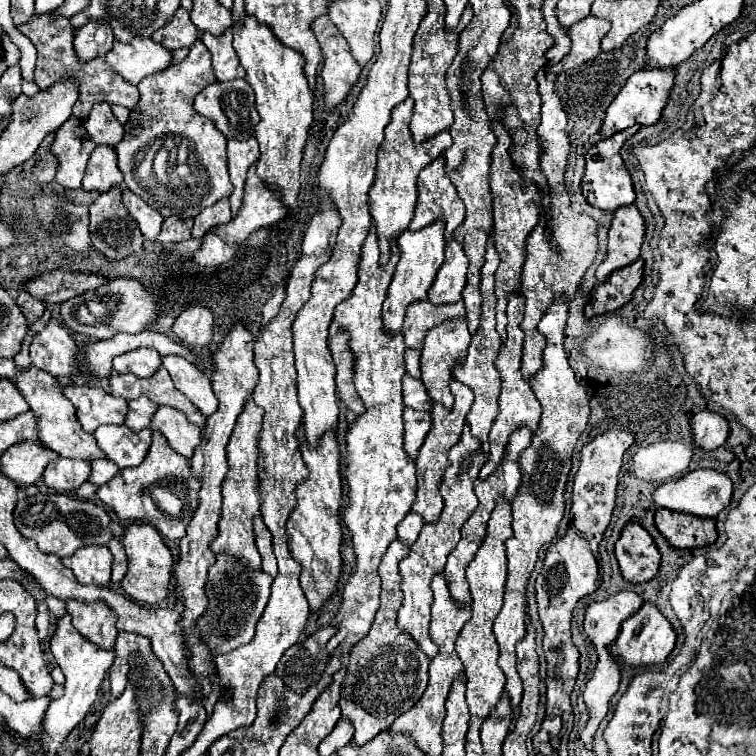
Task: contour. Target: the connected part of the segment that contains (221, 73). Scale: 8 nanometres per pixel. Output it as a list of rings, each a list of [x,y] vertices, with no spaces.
[[[232,29],[220,37],[202,33],[202,43],[212,55],[212,71],[218,81],[230,81],[236,77],[246,77],[246,71],[240,67],[238,55],[232,47]]]

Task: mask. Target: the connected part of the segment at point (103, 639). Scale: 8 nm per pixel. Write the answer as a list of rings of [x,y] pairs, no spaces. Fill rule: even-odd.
[[[76,599],[66,601],[66,611],[72,617],[72,623],[76,623],[76,629],[94,641],[102,649],[114,647],[116,641],[116,613],[104,603],[82,603]]]

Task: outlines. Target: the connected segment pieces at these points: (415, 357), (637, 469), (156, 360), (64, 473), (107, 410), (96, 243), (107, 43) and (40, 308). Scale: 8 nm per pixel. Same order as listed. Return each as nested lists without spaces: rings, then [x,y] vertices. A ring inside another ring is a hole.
[[[406,349],[404,358],[406,371],[408,371],[414,379],[420,379],[420,350]]]
[[[658,441],[640,447],[632,457],[634,475],[656,483],[666,483],[668,479],[682,477],[692,461],[692,449],[692,443],[680,441]]]
[[[134,349],[114,357],[114,371],[132,373],[138,377],[152,377],[162,365],[162,357],[154,349]]]
[[[56,459],[44,471],[44,483],[58,493],[76,491],[90,477],[90,463],[80,459]]]
[[[64,385],[62,393],[76,409],[76,419],[86,433],[94,433],[100,425],[122,425],[126,417],[126,399],[114,397],[98,387]]]
[[[112,187],[110,191],[98,195],[96,201],[90,205],[90,239],[92,239],[92,247],[96,251],[100,251],[110,261],[124,259],[124,257],[136,253],[138,249],[142,249],[142,241],[144,241],[144,237],[138,229],[138,223],[134,223],[130,219],[128,211],[122,207],[120,199],[122,199],[120,187]]]
[[[86,23],[82,31],[74,37],[74,51],[78,61],[92,61],[106,55],[114,43],[114,35],[106,23]]]
[[[22,291],[22,293],[18,295],[16,303],[18,303],[18,307],[22,309],[24,317],[28,319],[28,323],[38,321],[38,319],[42,317],[44,309],[46,309],[46,305],[44,305],[40,299],[34,299],[34,297],[32,297],[30,293],[26,293],[26,291]]]

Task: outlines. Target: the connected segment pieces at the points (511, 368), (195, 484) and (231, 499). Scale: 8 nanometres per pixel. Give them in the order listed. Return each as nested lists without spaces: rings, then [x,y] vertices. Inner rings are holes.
[[[512,293],[510,299],[508,299],[508,307],[506,307],[506,315],[508,315],[508,325],[506,325],[506,341],[502,345],[502,349],[498,351],[498,357],[494,361],[498,373],[500,373],[500,399],[498,399],[498,415],[494,419],[494,425],[490,429],[490,457],[486,459],[484,467],[480,469],[480,479],[486,479],[486,475],[490,475],[494,469],[500,467],[500,461],[504,457],[504,451],[506,451],[506,445],[508,445],[508,437],[514,429],[518,429],[520,425],[528,425],[532,431],[536,431],[538,427],[538,421],[540,421],[540,403],[534,395],[534,391],[530,389],[530,385],[522,379],[522,373],[520,373],[520,359],[522,359],[522,341],[524,341],[524,333],[520,329],[520,323],[522,323],[522,315],[524,315],[524,295],[522,293]]]
[[[160,431],[152,433],[152,447],[146,455],[146,459],[136,465],[136,467],[128,467],[122,469],[112,481],[110,485],[100,487],[98,491],[98,499],[106,505],[112,505],[114,513],[118,515],[118,519],[146,519],[162,537],[166,539],[180,539],[184,535],[184,529],[192,517],[192,513],[198,509],[198,491],[200,491],[200,481],[192,475],[190,471],[190,461],[184,459],[182,455],[178,455],[166,441],[166,437]],[[154,487],[164,487],[166,491],[170,491],[172,495],[176,495],[176,499],[180,501],[180,511],[178,515],[168,515],[162,513],[156,505],[156,501],[152,499],[152,489]]]
[[[252,397],[246,399],[244,411],[238,415],[236,427],[230,435],[230,441],[226,445],[228,455],[228,475],[224,479],[222,487],[222,521],[218,523],[218,537],[212,541],[214,553],[230,553],[238,555],[246,565],[252,569],[260,569],[260,555],[254,543],[254,531],[252,531],[252,519],[260,515],[260,495],[258,495],[258,431],[262,425],[264,409],[258,407]]]

